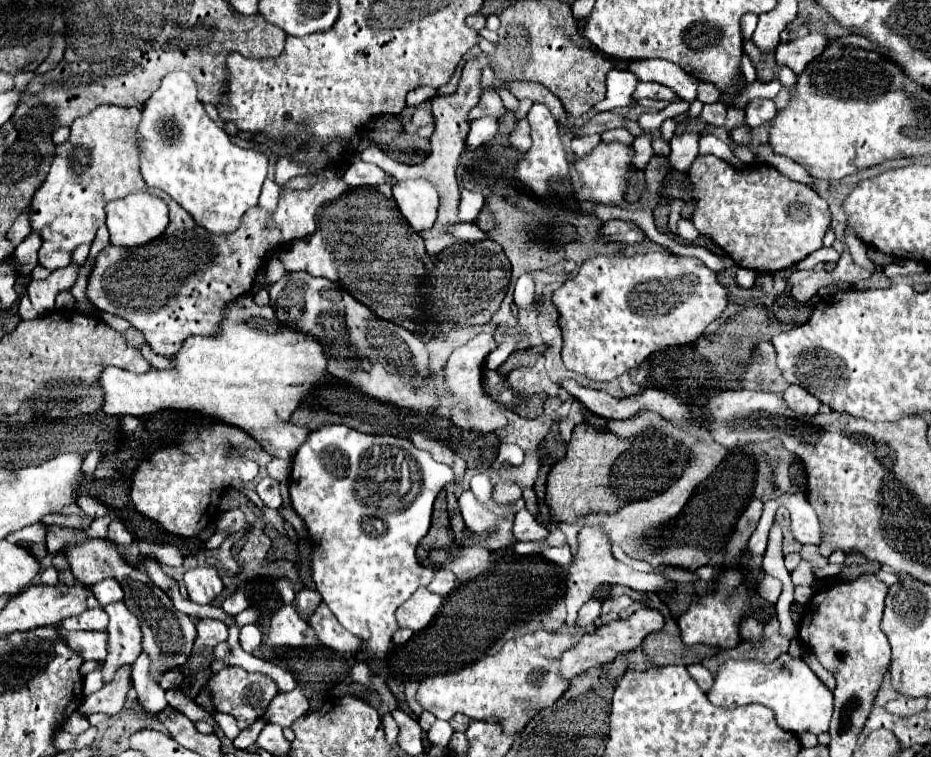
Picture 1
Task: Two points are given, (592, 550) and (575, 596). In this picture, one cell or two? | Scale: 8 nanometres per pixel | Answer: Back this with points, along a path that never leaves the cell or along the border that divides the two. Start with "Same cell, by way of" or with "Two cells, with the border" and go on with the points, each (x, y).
Same cell, by way of (586, 588)

